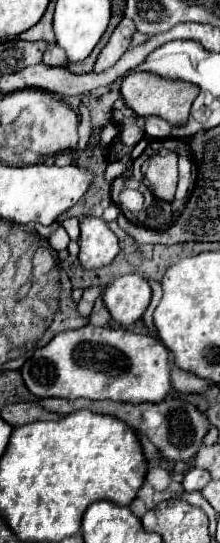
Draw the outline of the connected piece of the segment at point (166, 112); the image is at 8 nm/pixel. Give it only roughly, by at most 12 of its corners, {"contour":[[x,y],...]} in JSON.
{"contour":[[166,80],[120,88],[136,116],[188,122],[198,86]]}

